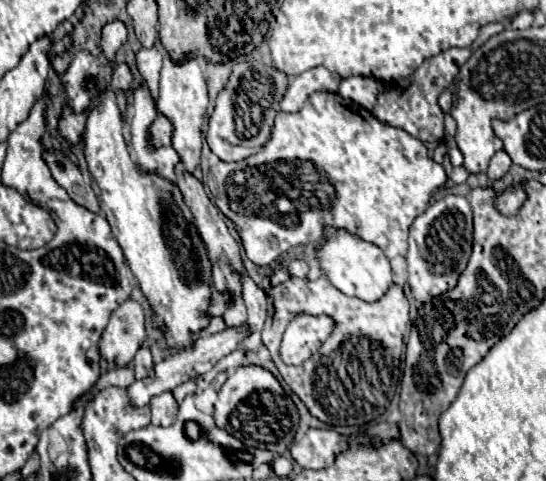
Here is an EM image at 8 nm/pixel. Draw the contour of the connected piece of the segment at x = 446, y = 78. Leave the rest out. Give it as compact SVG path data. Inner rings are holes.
M504 19L500 23L488 23L480 29L477 39L469 48L450 48L441 52L440 55L436 55L436 57L430 57L428 61L424 61L416 69L416 73L412 75L412 83L406 89L392 85L388 91L380 93L378 103L376 103L372 113L380 121L384 121L388 125L394 125L394 127L400 127L400 129L404 129L406 133L414 135L420 141L438 141L440 143L444 139L444 113L438 107L440 91L446 89L454 81L454 77L458 73L458 67L461 67L472 53L490 39L492 35L504 31L508 23L510 23L510 19Z

